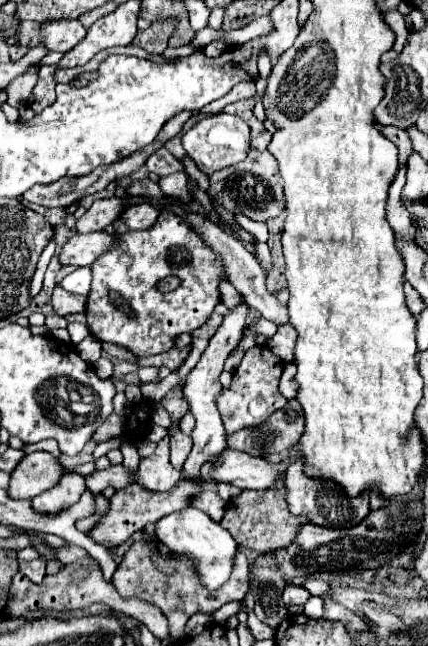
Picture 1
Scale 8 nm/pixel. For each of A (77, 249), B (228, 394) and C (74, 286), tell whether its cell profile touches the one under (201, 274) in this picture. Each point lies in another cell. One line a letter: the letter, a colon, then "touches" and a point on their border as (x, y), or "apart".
A: touches (106, 250)
B: apart
C: touches (91, 280)

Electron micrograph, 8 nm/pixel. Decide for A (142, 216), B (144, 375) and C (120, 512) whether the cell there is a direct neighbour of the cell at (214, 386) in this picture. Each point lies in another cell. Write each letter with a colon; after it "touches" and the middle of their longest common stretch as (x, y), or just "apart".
A: apart
B: apart
C: touches (193, 481)

